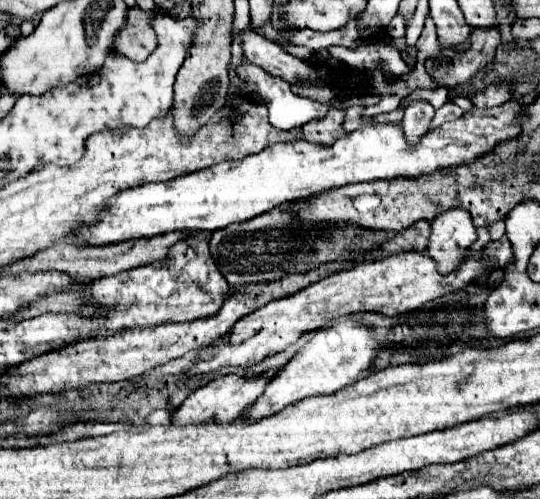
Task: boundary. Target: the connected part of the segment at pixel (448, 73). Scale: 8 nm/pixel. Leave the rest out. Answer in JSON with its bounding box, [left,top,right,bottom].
[431,30,499,88]

